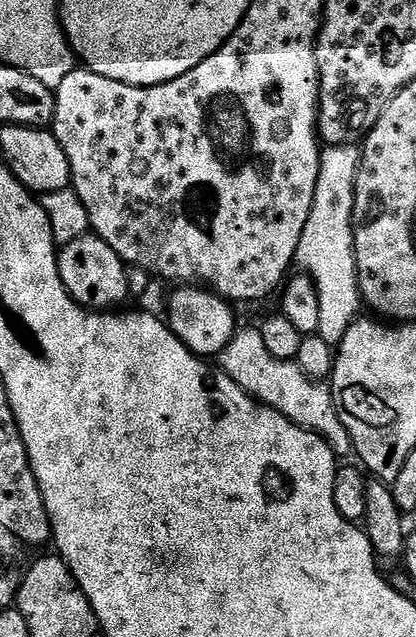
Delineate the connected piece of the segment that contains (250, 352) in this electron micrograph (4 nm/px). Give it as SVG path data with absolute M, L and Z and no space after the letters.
M240 326L223 351L221 362L221 370L233 377L233 381L237 381L237 385L241 385L241 389L245 389L251 398L289 417L289 421L305 430L317 432L337 457L352 454L349 429L341 425L330 386L326 382L310 379L294 361L277 361L277 357L271 356L269 349L265 349L265 337L261 337L258 326Z

